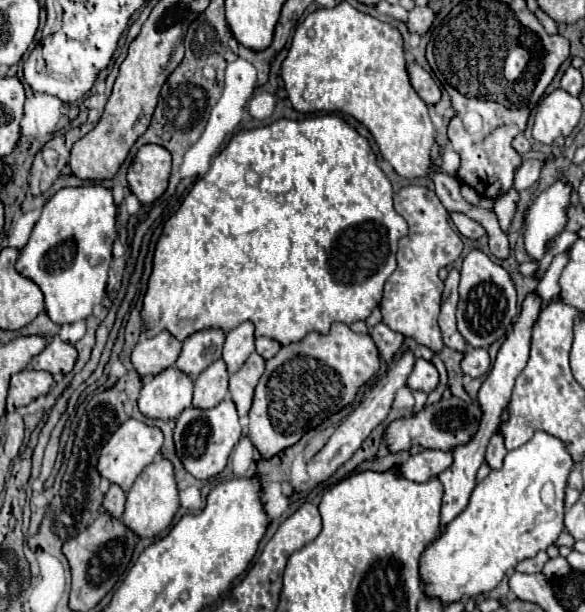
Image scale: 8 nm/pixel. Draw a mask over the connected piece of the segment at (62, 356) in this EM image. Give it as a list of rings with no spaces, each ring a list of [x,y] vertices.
[[[51,337],[49,345],[31,359],[31,369],[35,371],[49,371],[51,375],[69,373],[75,365],[77,351],[73,345],[61,341],[59,337]]]

